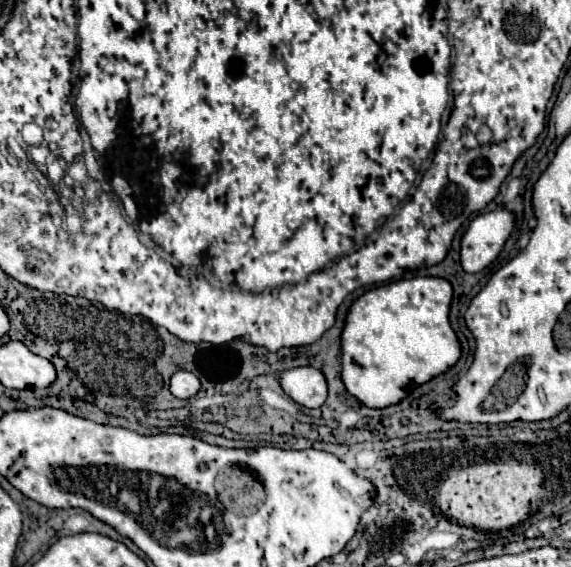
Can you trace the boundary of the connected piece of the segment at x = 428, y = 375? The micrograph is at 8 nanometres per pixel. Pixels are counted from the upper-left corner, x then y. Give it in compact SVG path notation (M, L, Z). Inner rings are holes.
M441 277L401 279L363 293L351 305L345 321L345 333L341 337L341 377L347 391L367 407L383 409L403 401L409 385L423 385L449 371L461 357L461 343L449 323L451 299L453 287Z

